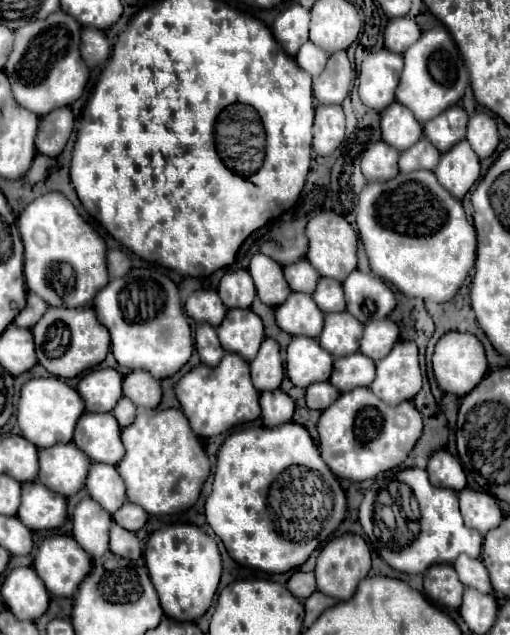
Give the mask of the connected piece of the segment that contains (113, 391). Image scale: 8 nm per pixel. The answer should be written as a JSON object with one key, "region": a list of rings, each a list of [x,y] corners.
{"region":[[[110,367],[94,369],[80,379],[76,389],[84,399],[86,411],[112,411],[122,397],[122,375]]]}

